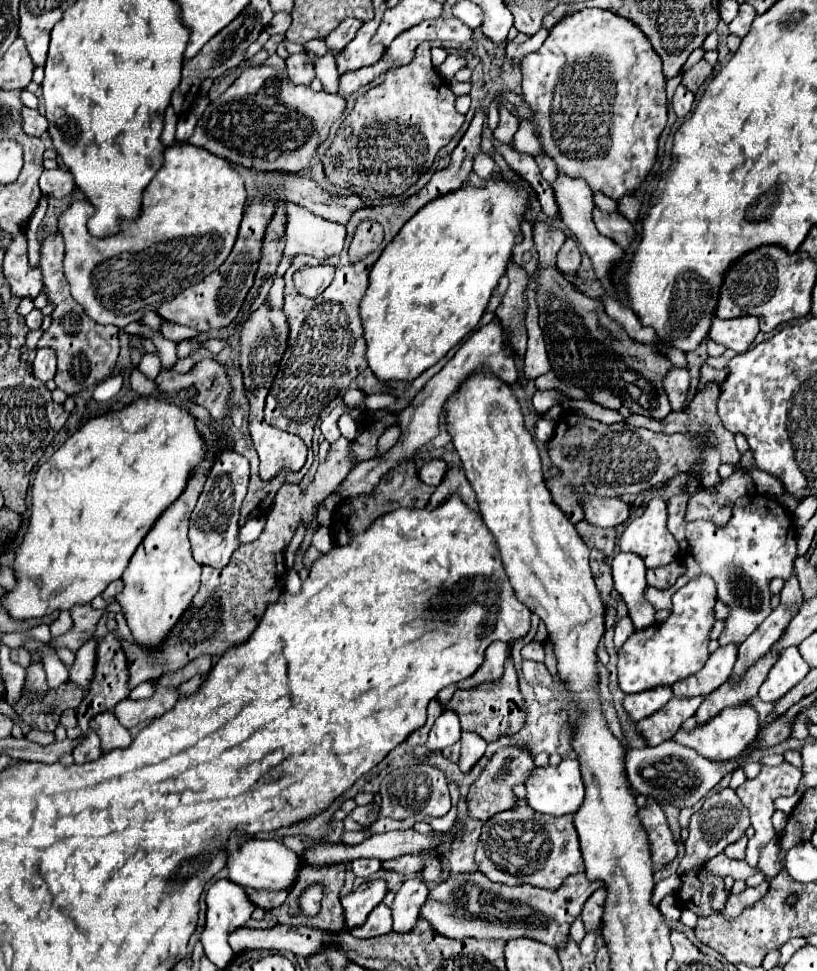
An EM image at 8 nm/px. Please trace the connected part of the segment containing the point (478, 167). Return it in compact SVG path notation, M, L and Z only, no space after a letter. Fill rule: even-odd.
M480 151L478 157L474 159L474 173L480 179L484 179L484 177L492 177L494 179L494 175L502 175L502 169L496 165L496 161L490 155Z

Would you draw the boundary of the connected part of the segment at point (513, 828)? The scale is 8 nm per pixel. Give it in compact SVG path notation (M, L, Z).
M526 805L496 813L482 825L482 835L476 849L478 871L490 881L504 885L532 885L542 889L558 889L562 881L584 869L580 845L572 815L550 817L542 813L530 813Z

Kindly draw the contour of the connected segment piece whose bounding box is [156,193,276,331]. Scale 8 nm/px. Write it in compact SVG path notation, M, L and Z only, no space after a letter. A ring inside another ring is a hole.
M264 193L252 199L252 203L244 211L244 219L240 223L240 233L236 239L236 245L232 247L232 253L226 257L222 267L218 267L214 273L210 273L206 279L202 279L198 285L184 289L178 297L172 301L166 301L158 307L158 315L170 323L194 327L198 331L210 331L210 329L222 329L236 321L238 311L254 285L254 275L260 263L260 251L262 251L262 239L266 233L266 227L276 211L276 201Z

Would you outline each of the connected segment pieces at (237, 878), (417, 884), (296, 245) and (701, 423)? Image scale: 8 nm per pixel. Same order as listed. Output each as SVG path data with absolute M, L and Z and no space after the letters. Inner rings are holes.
M234 835L228 841L228 871L230 881L240 887L250 889L268 889L268 891L290 891L298 879L298 869L302 867L300 855L290 851L278 841L260 841L244 837L244 843L238 845L240 835Z
M420 877L406 879L402 883L392 903L392 919L394 919L392 931L394 933L408 933L414 929L420 907L424 905L426 897L428 897L428 887Z
M286 203L288 223L286 223L286 249L284 255L312 255L326 259L342 251L346 239L346 227L340 223L326 221L308 209Z
M706 383L690 401L690 405L680 413L670 413L664 419L666 429L684 431L684 433L702 433L708 435L710 441L720 449L722 463L738 463L740 451L736 449L734 435L724 429L718 413L716 413L716 401L718 401L720 389L714 383Z

